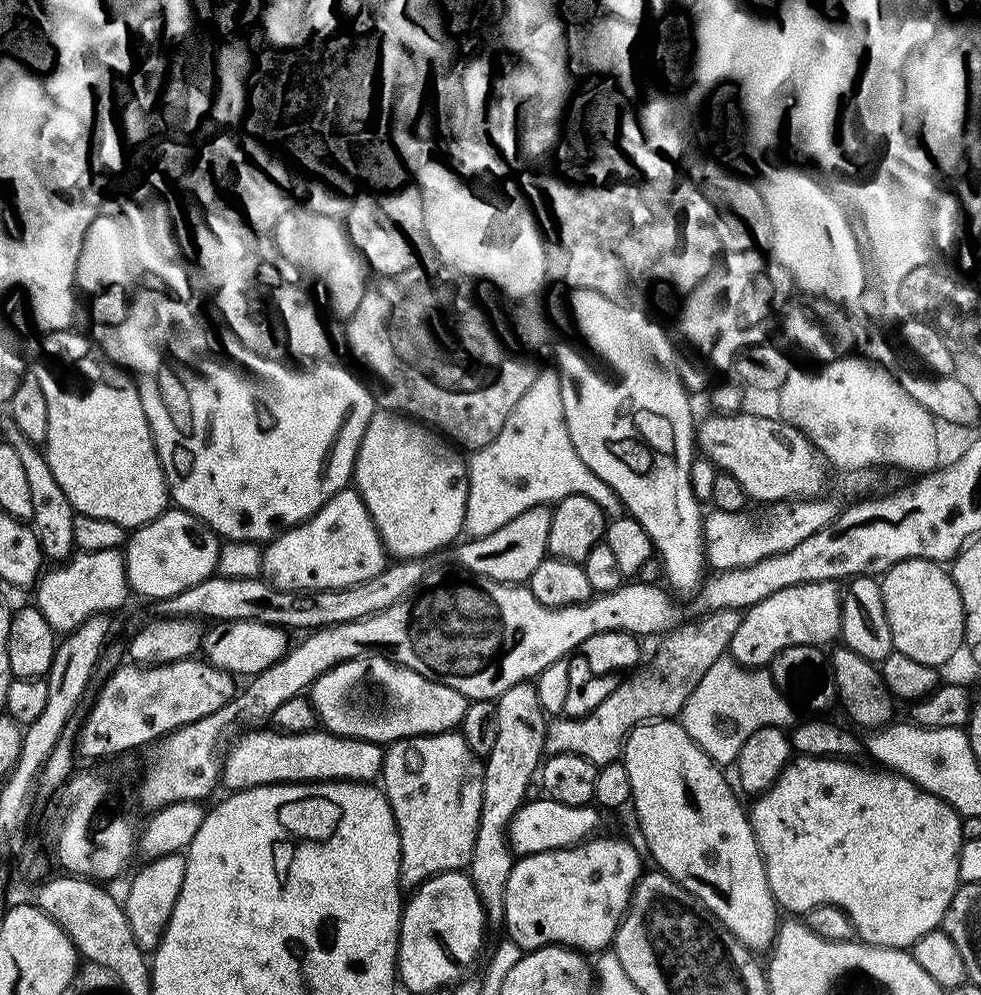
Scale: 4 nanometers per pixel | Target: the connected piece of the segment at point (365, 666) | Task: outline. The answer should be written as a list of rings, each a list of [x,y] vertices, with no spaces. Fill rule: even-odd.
[[[379,654],[335,664],[313,681],[310,699],[317,721],[327,731],[335,736],[369,740],[381,746],[411,736],[432,736],[436,732],[459,729],[470,703],[465,696],[458,694],[458,690]]]

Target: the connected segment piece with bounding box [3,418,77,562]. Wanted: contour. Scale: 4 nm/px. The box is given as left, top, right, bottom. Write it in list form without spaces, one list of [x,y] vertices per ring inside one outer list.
[[[11,418],[4,420],[3,439],[10,446],[14,446],[14,450],[18,450],[18,458],[22,458],[22,466],[26,466],[26,483],[30,486],[30,506],[33,512],[30,523],[40,543],[41,553],[52,562],[63,562],[69,559],[74,552],[74,518],[77,515],[70,498],[62,494],[62,486],[55,484],[54,474],[50,474],[48,465],[38,468],[38,462],[40,463],[42,456],[41,451],[37,445],[31,444],[24,437],[22,430],[14,426]]]

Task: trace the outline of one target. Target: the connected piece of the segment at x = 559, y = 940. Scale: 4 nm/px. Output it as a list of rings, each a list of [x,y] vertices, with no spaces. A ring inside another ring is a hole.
[[[593,835],[573,848],[521,856],[515,861],[505,888],[505,914],[502,924],[504,928],[508,927],[507,939],[523,950],[563,946],[574,948],[581,954],[603,953],[615,941],[620,919],[628,909],[632,891],[636,889],[636,883],[642,875],[641,849],[636,849],[628,840],[600,835]]]

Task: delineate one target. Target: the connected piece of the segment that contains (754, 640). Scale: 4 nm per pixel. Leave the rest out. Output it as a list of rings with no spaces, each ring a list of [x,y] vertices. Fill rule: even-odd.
[[[819,580],[786,586],[786,590],[778,590],[778,594],[762,598],[762,602],[750,606],[741,615],[738,630],[734,630],[732,641],[728,643],[731,659],[745,668],[760,670],[771,665],[772,659],[783,648],[790,648],[793,644],[825,646],[840,636],[841,595],[837,581]]]

